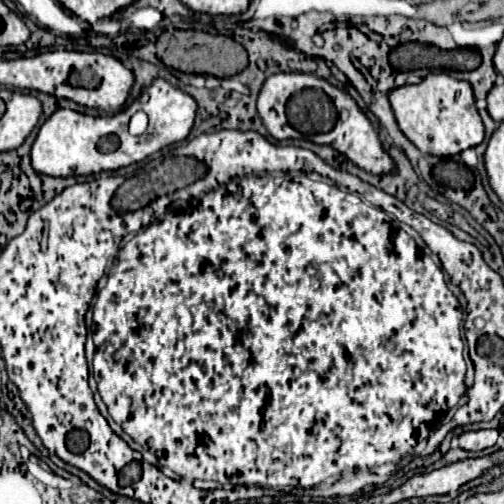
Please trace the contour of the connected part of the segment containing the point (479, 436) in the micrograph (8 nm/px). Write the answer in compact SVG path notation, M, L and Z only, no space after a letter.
M471 430L471 432L463 432L457 436L459 446L463 450L485 450L491 448L497 442L499 432L497 430Z

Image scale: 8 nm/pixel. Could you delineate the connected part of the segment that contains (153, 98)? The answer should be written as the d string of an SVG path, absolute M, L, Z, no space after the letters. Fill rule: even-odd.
M155 78L149 86L149 100L145 104L133 102L129 108L113 114L113 116L89 116L69 108L59 108L53 112L43 126L31 148L31 164L37 172L49 176L69 176L69 174L97 174L101 170L117 170L139 162L161 148L181 142L189 136L197 102L187 92L169 84L165 78ZM131 110L143 110L149 116L149 126L143 136L131 136L127 132L127 124L131 118Z

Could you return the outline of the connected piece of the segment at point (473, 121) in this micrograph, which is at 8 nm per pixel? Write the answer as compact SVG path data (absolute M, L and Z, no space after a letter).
M427 74L419 84L405 84L399 88L389 90L389 102L395 112L395 120L399 124L399 130L425 154L433 156L453 156L459 154L465 148L477 146L483 142L483 122L475 108L475 98L471 84L465 80L455 80L449 74Z

